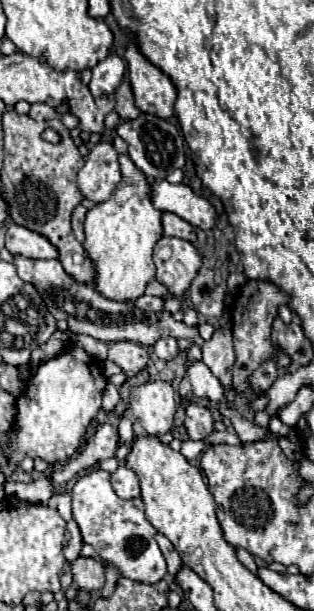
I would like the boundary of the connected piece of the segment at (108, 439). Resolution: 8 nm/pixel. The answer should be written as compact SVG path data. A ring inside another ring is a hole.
M102 424L98 426L96 434L86 442L86 448L82 450L82 454L78 458L72 458L64 468L54 470L54 474L50 476L58 478L58 482L68 482L76 474L90 468L94 462L112 458L116 452L116 446L118 446L118 430L112 428L110 424Z

